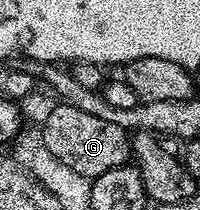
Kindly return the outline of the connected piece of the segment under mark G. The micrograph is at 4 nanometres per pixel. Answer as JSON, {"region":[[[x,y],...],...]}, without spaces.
{"region":[[[60,104],[57,108],[53,108],[49,118],[41,125],[41,129],[49,152],[61,163],[67,164],[74,173],[81,173],[92,180],[113,168],[128,165],[132,157],[128,131],[113,124],[112,121],[101,120],[100,117],[81,112],[78,108]]]}

